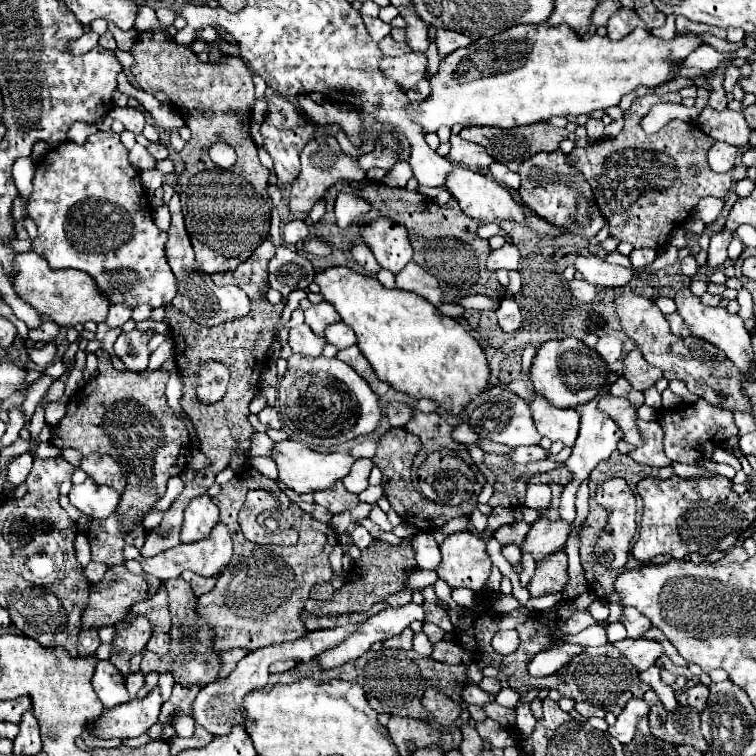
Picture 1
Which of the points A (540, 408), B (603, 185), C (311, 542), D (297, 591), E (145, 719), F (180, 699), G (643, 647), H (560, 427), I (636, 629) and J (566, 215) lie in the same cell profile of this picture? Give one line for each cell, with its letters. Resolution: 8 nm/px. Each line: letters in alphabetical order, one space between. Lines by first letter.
A H
B
C D
E
F
G
I
J

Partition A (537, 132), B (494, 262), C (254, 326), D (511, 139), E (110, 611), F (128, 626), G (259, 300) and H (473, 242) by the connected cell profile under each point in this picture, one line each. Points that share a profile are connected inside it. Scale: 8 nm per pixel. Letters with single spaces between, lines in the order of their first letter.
A D
B
C G
E
F
H

